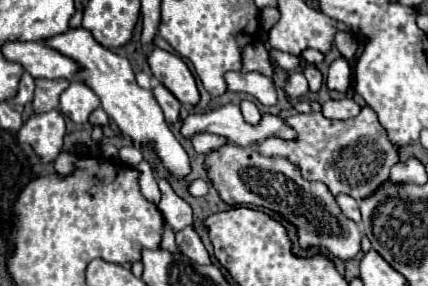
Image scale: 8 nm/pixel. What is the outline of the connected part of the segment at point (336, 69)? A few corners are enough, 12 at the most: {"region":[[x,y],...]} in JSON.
{"region":[[337,58],[329,66],[327,88],[347,92],[351,66],[347,58]]}

